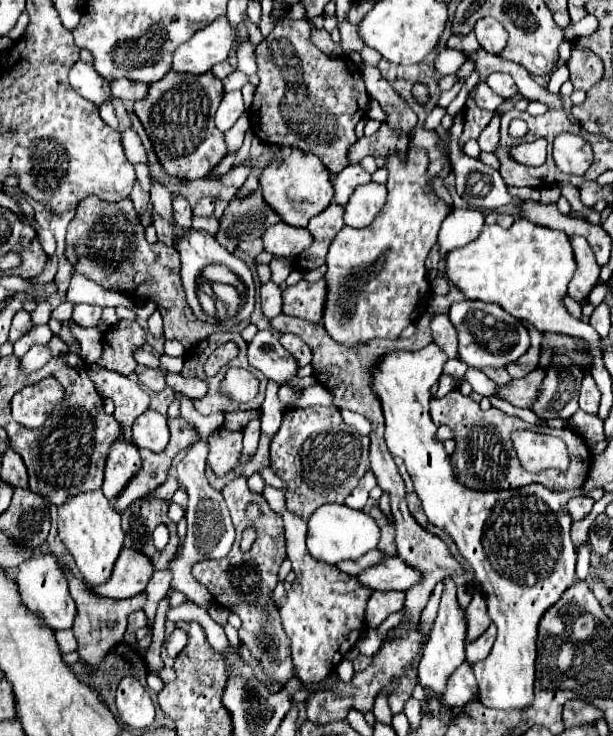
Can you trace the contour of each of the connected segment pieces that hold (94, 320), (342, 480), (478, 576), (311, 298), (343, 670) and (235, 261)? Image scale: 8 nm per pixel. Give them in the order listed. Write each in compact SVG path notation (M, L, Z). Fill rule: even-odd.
M77 304L71 320L77 326L83 326L83 328L99 328L99 330L107 328L103 324L103 320L101 320L101 308L99 306L91 306L91 304Z
M311 406L285 410L283 424L271 440L271 468L287 482L287 506L293 514L309 520L323 504L343 504L351 490L359 484L359 476L369 466L369 436L363 436L343 424L337 408Z
M429 344L419 352L393 352L379 362L373 374L373 390L379 396L385 414L385 444L393 456L399 456L405 462L427 520L449 534L459 554L473 568L475 582L487 600L487 614L497 626L497 640L491 654L485 660L473 664L473 672L479 682L479 702L487 708L499 710L525 708L529 702L533 702L537 656L535 642L539 620L575 582L577 554L569 536L569 510L565 508L571 492L551 492L541 484L529 484L517 490L489 490L485 494L481 490L471 490L457 480L451 458L445 452L443 442L437 440L437 426L429 416L429 390L441 376L445 362L447 354L435 344Z
M325 280L305 282L283 290L283 314L303 318L309 322L321 322L321 310L325 306Z
M343 659L342 662L336 667L336 671L344 682L350 682L351 678L353 678L354 668L352 662L348 659Z
M189 230L189 234L185 234L185 238L181 238L181 242L179 242L179 254L181 254L181 280L183 280L183 288L185 288L185 294L187 294L187 302L189 302L191 310L193 310L193 314L195 314L199 320L203 320L203 322L213 322L213 324L215 324L215 320L213 320L209 314L201 312L201 306L199 306L199 302L195 300L195 280L201 278L203 268L209 266L209 264L225 264L225 266L227 266L229 270L233 270L233 272L239 276L239 280L245 284L245 296L247 296L247 302L245 302L245 306L239 310L237 318L233 318L233 326L239 324L241 320L245 320L245 318L251 316L253 306L255 306L255 298L253 298L255 288L253 288L251 270L249 270L249 266L247 266L239 256L227 252L221 244L217 244L215 236L211 236L211 234L207 234L207 232L197 232L197 230Z

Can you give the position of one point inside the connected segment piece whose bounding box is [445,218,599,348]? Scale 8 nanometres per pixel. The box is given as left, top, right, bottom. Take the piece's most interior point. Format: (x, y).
(525, 269)

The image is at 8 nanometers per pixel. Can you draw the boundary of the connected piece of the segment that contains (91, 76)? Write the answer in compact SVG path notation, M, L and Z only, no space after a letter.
M77 62L73 66L73 70L69 72L69 84L73 86L73 90L91 100L97 108L101 108L105 102L113 100L113 94L111 94L111 88L109 88L109 82L103 80L91 64L87 62Z

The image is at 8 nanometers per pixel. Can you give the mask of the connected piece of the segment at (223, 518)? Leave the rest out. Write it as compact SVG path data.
M181 398L181 414L185 414L185 418L189 418L189 422L193 422L193 426L197 426L197 434L201 434L201 442L197 442L195 446L189 448L187 456L177 464L177 474L179 474L179 482L185 486L187 494L189 494L189 502L187 502L187 534L185 540L181 544L181 548L175 552L173 560L169 562L169 570L173 574L171 578L171 590L179 590L185 592L189 600L193 600L195 604L199 604L201 608L209 608L213 604L211 594L193 578L191 574L191 566L207 560L207 558L223 558L229 554L233 540L235 540L235 528L229 516L229 510L225 506L225 500L221 496L221 492L213 490L205 478L205 462L207 462L207 452L209 446L205 446L205 438L223 422L223 414L211 414L211 416L201 416L193 402L189 402L187 398Z

